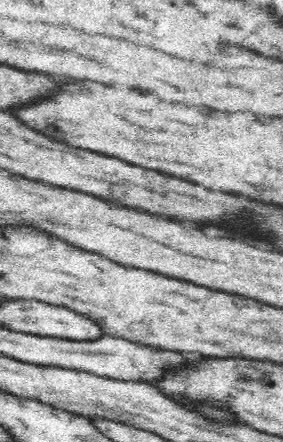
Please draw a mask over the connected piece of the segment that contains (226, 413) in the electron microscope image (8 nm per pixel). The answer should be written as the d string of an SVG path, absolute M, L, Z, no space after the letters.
M180 393L170 394L168 397L172 402L175 402L182 408L195 410L200 417L212 424L230 426L242 423L239 422L236 413L228 405L221 407L220 405L216 405L216 402L198 401Z

